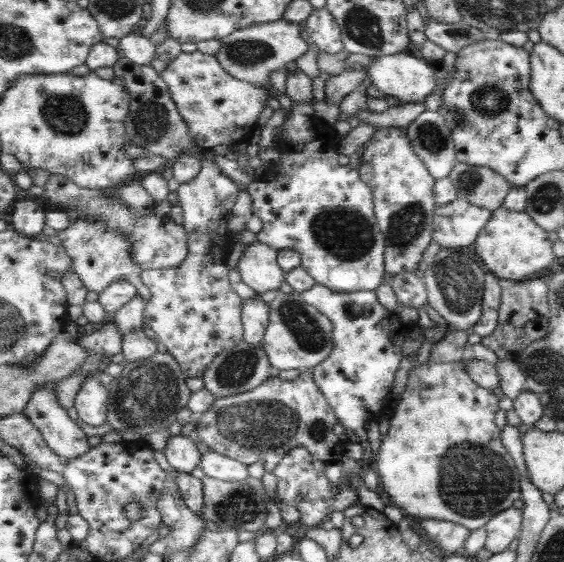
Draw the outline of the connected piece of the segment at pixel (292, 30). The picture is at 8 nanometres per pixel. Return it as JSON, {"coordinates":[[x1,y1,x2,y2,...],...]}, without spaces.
{"coordinates":[[287,19,243,28,225,38,222,46,223,50,219,52,219,58,225,64,225,69,239,80,259,83,259,85,269,83,271,72,288,68,289,63,299,60,308,50,303,24]]}

